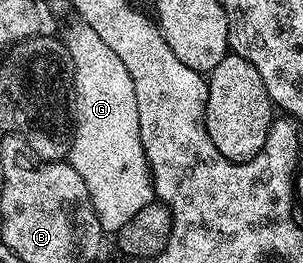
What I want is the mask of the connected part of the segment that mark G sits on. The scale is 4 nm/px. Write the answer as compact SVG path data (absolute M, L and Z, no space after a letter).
M72 19L65 25L65 34L63 40L65 48L69 51L69 57L73 61L73 87L71 90L71 113L75 118L73 125L73 143L69 147L68 162L75 167L75 171L79 171L79 175L83 175L83 183L87 183L87 191L91 195L91 203L95 207L95 215L99 219L102 230L116 231L119 227L123 227L123 223L127 223L127 219L131 219L131 215L135 215L135 211L147 207L147 203L154 200L153 178L149 171L149 162L145 159L143 151L143 143L139 139L139 115L135 107L135 87L131 83L131 75L127 75L127 67L123 67L123 63L119 60L119 55L115 55L115 51L111 51L111 47L107 47L107 43L103 43L103 39L99 39L99 35L95 31L91 31L91 27L87 27L87 23L83 23L80 19Z

